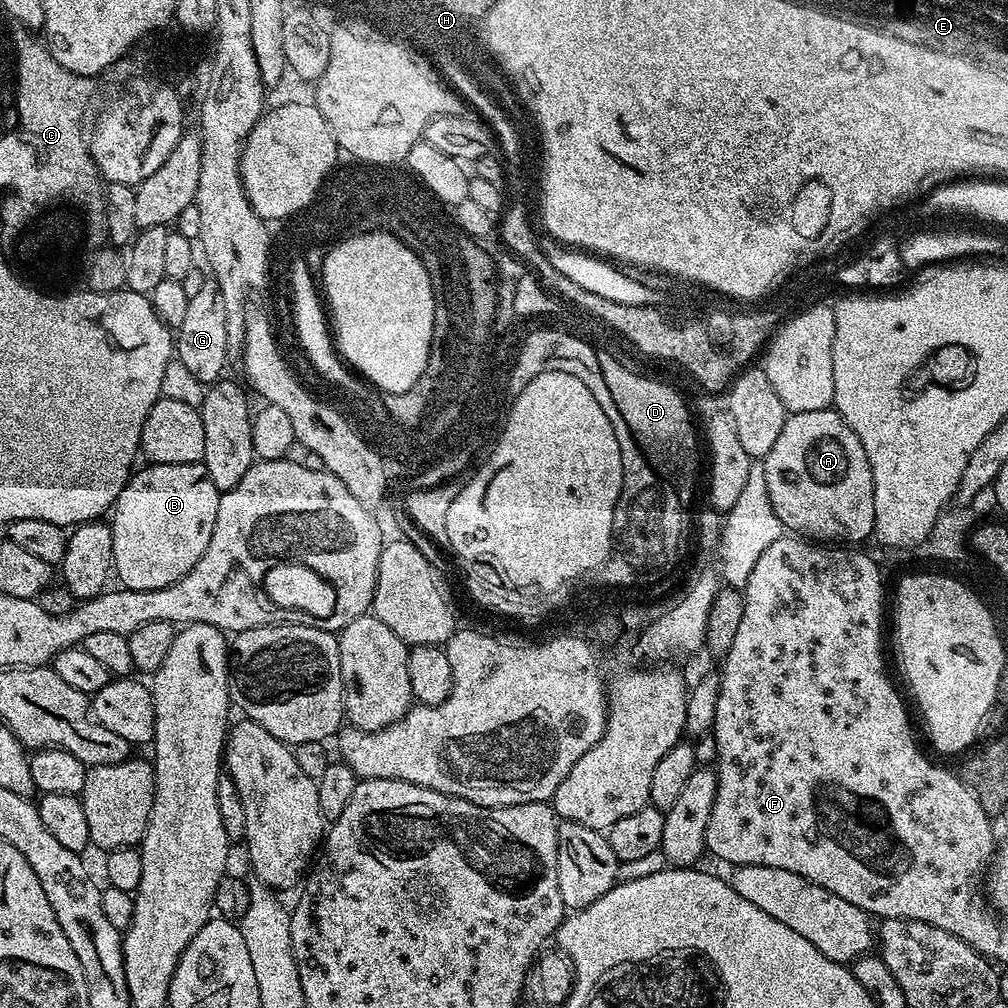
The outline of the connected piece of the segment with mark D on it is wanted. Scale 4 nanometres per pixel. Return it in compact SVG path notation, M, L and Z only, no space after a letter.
M608 356L601 357L603 364L604 377L608 381L608 387L611 388L612 394L616 397L616 402L620 406L618 414L626 422L630 434L636 439L636 444L640 452L648 459L652 465L652 471L665 485L668 485L680 496L681 500L688 502L696 492L696 479L702 476L702 448L696 445L696 428L692 425L692 416L688 413L688 404L671 388L668 384L663 384L663 379L641 380L640 377L632 376L631 372L624 371L620 365Z

